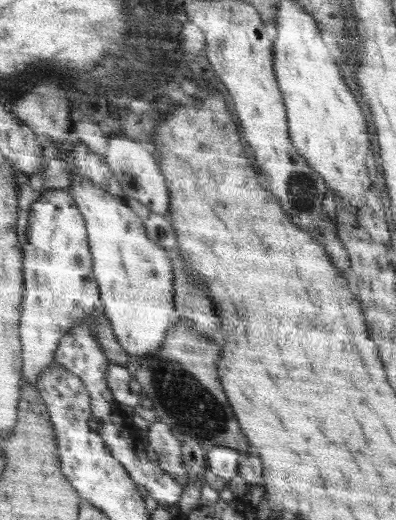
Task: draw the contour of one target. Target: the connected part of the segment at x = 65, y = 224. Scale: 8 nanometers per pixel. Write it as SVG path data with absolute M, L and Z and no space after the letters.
M49 189L42 193L31 207L31 218L27 228L27 245L23 249L26 257L26 302L23 303L22 343L24 346L24 381L37 387L41 375L56 361L56 353L66 338L81 322L94 315L97 303L102 302L102 288L95 274L94 252L91 248L86 217L78 206L72 192Z

